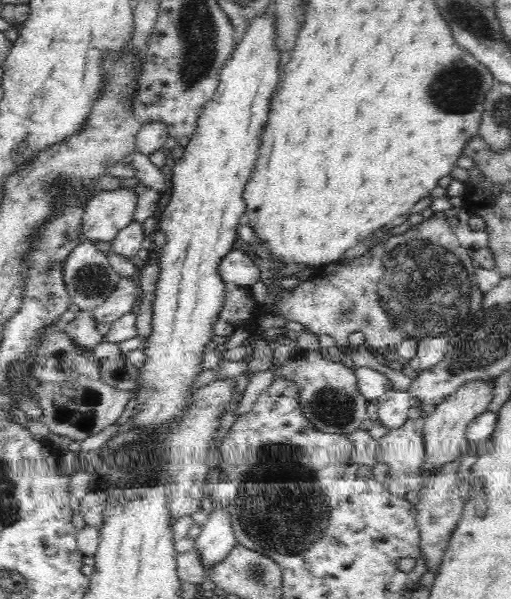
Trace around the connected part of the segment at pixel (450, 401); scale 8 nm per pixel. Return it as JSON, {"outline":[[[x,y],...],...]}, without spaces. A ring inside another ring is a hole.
{"outline":[[[494,378],[489,381],[475,379],[463,383],[455,393],[446,397],[435,411],[426,419],[423,427],[423,444],[425,445],[425,457],[423,462],[423,479],[430,477],[430,470],[437,470],[442,466],[457,460],[466,449],[466,430],[471,421],[480,413],[489,409],[494,396]]]}

